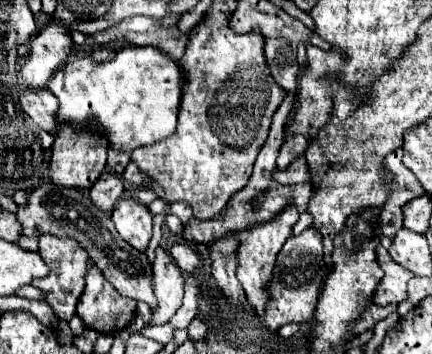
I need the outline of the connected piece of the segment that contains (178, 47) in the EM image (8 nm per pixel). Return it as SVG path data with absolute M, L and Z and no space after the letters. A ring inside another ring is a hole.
M145 16L127 18L117 26L97 32L93 38L99 46L107 46L115 40L123 40L125 44L131 44L131 46L153 46L173 56L175 60L183 56L185 44L187 44L187 34L181 34L179 28L163 28L159 26L157 20L145 18Z

